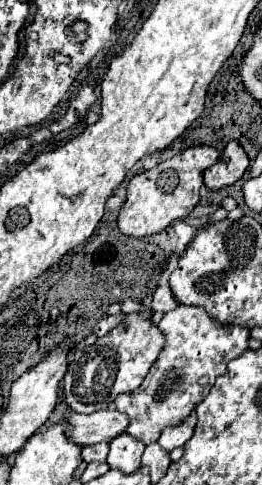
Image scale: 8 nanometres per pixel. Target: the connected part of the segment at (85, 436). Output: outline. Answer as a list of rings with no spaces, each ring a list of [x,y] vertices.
[[[105,409],[105,411],[97,411],[97,413],[91,413],[91,415],[79,415],[79,413],[69,413],[63,423],[67,425],[65,427],[65,435],[75,443],[75,445],[95,445],[99,441],[109,441],[121,433],[125,433],[125,427],[127,427],[127,417],[125,413],[119,413],[117,409]]]

